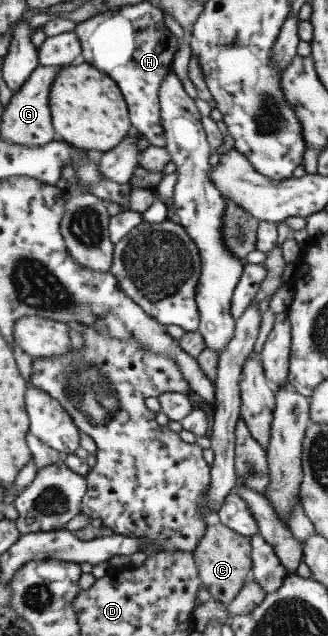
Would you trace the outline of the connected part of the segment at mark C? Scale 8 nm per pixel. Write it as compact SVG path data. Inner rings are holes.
M214 521L194 552L202 585L210 592L212 599L225 604L233 602L252 578L252 538L238 534L234 529Z

